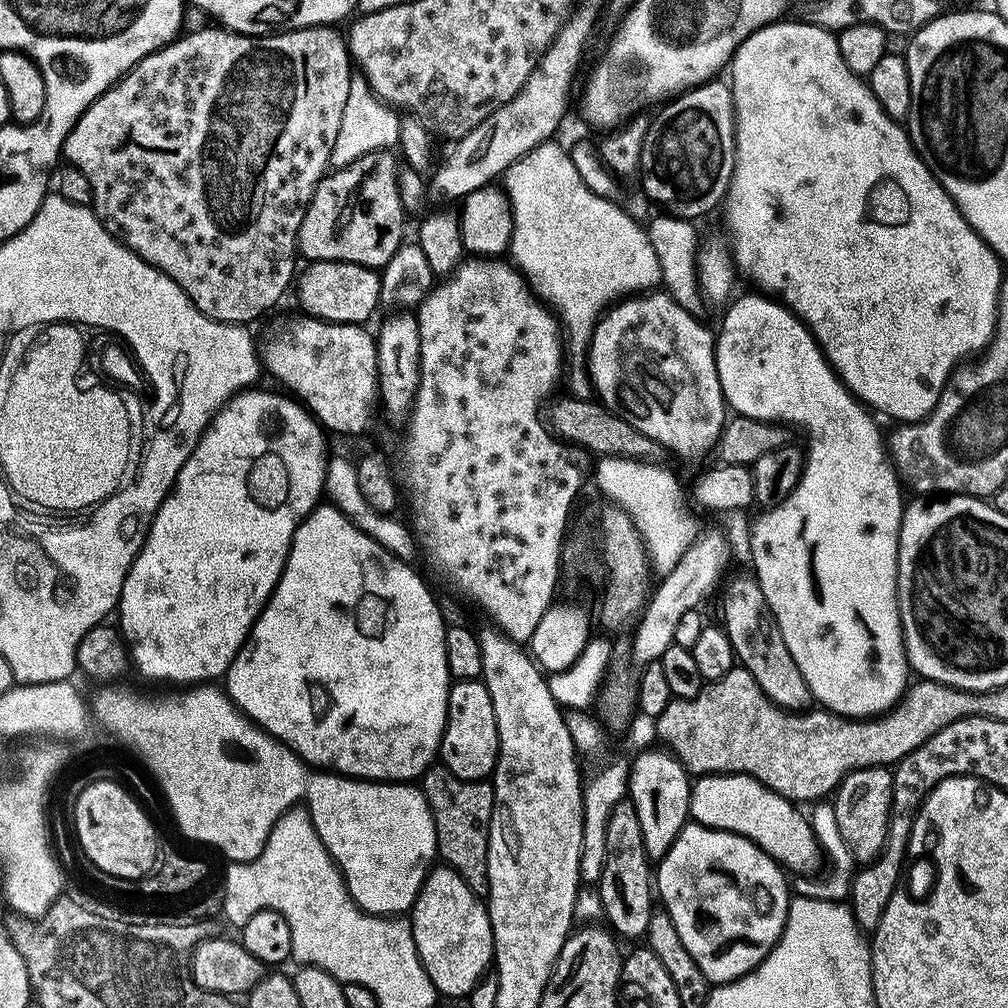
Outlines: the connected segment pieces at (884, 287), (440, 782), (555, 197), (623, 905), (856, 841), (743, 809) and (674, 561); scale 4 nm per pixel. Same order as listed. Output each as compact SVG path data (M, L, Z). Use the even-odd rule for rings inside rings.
M811 22L786 23L769 24L761 32L748 37L730 65L730 87L736 100L736 169L726 209L728 232L732 235L730 247L738 272L741 277L749 276L760 287L757 289L761 293L779 300L803 324L807 324L832 369L859 403L873 413L881 412L892 420L900 420L896 422L901 425L919 424L928 419L938 406L953 372L969 358L983 353L995 338L996 319L1000 313L1000 287L1006 272L1000 269L1002 261L996 251L969 226L960 207L936 181L936 173L930 171L928 163L912 145L912 137L905 125L899 120L892 120L890 114L882 110L867 83L850 70L843 60L837 37Z
M433 766L422 777L422 791L428 799L428 805L436 827L436 846L438 856L447 867L452 868L481 898L487 897L490 886L490 826L494 818L496 790L491 783L483 780L463 780L443 766Z
M549 142L536 148L504 175L502 184L514 218L511 259L530 281L532 291L562 321L566 333L566 358L569 369L574 370L574 375L571 373L568 378L569 395L576 400L589 400L593 397L594 386L587 370L588 349L600 318L613 304L661 287L663 272L658 255L641 221L635 220L623 207L611 204L614 202L609 197L599 196L584 184L567 147L559 148L556 142Z
M623 802L614 810L609 819L606 846L608 857L605 858L604 873L598 883L604 916L617 937L643 941L650 930L650 918L654 911L654 864L648 859L638 812L631 802Z
M867 768L857 770L840 783L834 793L834 807L838 818L838 830L846 841L857 865L872 864L883 854L888 841L888 823L892 820L892 795L894 794L894 772L892 768Z
M705 776L692 785L691 819L695 823L716 832L729 832L746 838L789 873L797 872L797 877L812 878L819 873L816 871L820 868L820 860L822 864L822 849L811 819L807 815L804 817L796 808L799 807L793 801L779 796L777 792L772 792L765 784L760 784L749 776Z
M605 456L599 463L596 484L601 494L612 500L608 502L621 512L632 517L640 537L644 539L644 549L648 551L648 562L655 575L660 578L668 576L676 569L678 562L682 562L702 532L684 505L684 492L675 474L668 468L659 468L659 463L627 460L621 456Z

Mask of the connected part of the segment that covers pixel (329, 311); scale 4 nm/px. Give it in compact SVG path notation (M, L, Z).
M312 262L308 269L301 271L298 276L300 288L300 304L305 308L309 317L325 320L328 324L358 324L367 325L368 319L375 314L376 308L381 307L379 271L339 264L338 262Z

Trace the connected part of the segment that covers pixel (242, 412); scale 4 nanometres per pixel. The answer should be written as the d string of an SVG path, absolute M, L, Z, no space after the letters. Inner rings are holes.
M249 390L233 396L232 401L214 417L208 431L200 439L200 445L186 462L180 477L176 479L176 487L172 489L166 502L160 507L156 521L152 523L152 529L148 532L148 540L126 578L126 586L122 590L118 609L118 617L120 616L118 628L130 649L131 663L135 670L137 668L140 671L140 676L144 680L153 680L156 684L204 686L209 682L219 681L216 680L219 676L220 679L227 677L234 658L248 641L256 620L263 614L264 607L267 606L269 598L274 594L286 570L286 562L290 558L296 531L304 525L305 520L311 516L315 508L321 507L325 499L330 451L328 452L327 438L329 437L325 429L321 428L320 421L303 404L287 395L284 397L276 392L256 391Z

